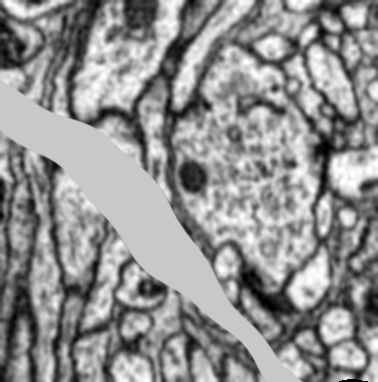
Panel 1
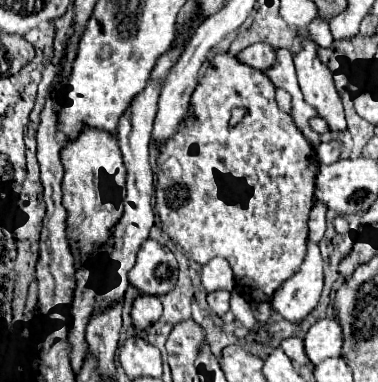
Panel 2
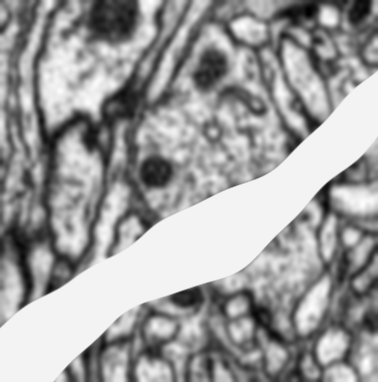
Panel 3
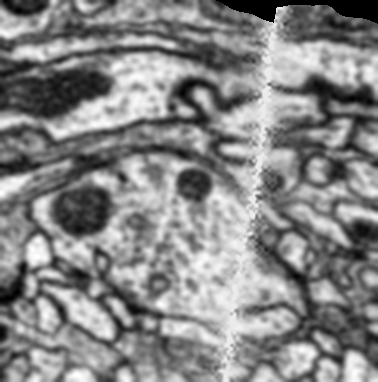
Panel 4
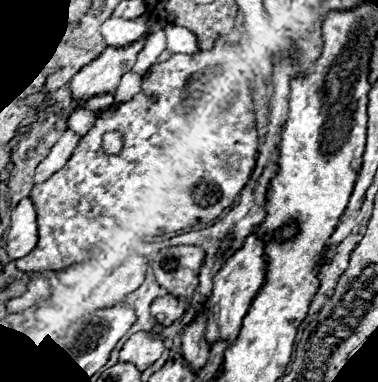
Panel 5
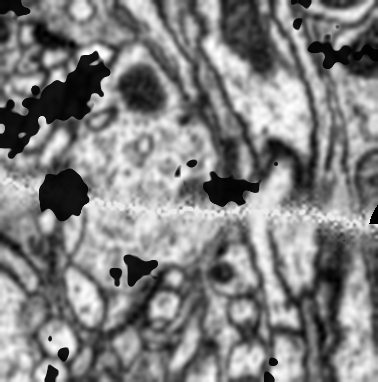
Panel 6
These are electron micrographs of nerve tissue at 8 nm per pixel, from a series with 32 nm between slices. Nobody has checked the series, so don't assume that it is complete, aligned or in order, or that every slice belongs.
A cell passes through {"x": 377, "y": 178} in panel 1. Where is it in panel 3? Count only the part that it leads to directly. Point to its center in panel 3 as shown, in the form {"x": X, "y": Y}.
{"x": 366, "y": 201}

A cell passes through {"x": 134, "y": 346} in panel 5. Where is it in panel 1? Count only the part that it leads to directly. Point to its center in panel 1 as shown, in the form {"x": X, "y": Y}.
{"x": 128, "y": 371}

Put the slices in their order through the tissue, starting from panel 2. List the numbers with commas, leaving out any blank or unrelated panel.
2, 1, 3, 6, 4, 5

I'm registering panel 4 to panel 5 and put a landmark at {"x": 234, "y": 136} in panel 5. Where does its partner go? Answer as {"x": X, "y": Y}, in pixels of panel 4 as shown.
{"x": 130, "y": 177}

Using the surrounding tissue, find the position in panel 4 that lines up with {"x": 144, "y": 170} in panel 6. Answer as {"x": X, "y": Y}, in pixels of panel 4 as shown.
{"x": 159, "y": 227}

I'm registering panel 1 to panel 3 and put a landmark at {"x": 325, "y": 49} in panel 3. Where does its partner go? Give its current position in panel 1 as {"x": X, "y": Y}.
{"x": 350, "y": 52}

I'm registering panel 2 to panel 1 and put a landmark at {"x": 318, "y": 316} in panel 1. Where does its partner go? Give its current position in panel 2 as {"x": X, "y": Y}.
{"x": 307, "y": 329}

